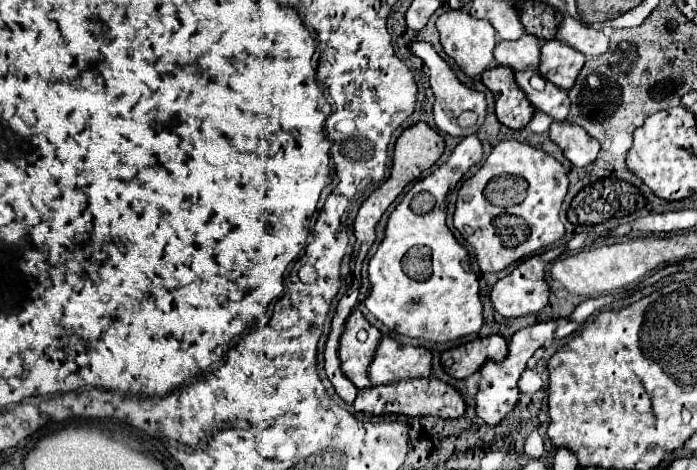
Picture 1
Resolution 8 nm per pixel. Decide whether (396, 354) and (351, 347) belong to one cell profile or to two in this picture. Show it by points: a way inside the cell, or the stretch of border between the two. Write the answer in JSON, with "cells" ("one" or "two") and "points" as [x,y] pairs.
{"cells":"two","points":[[372,385],[368,377],[369,366],[373,361],[377,346],[382,337]]}

